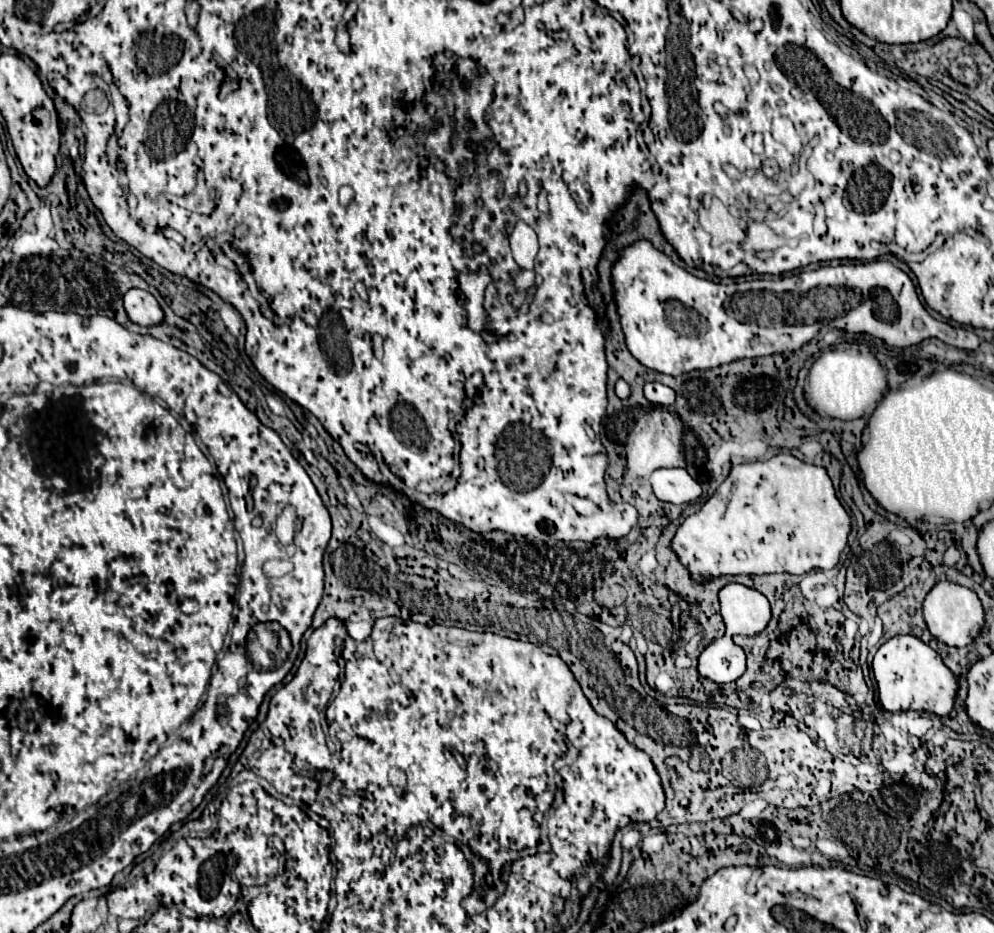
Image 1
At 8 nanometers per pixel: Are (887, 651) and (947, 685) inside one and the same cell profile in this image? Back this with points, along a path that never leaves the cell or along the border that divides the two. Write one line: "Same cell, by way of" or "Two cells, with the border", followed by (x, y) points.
Same cell, by way of (917, 666)

